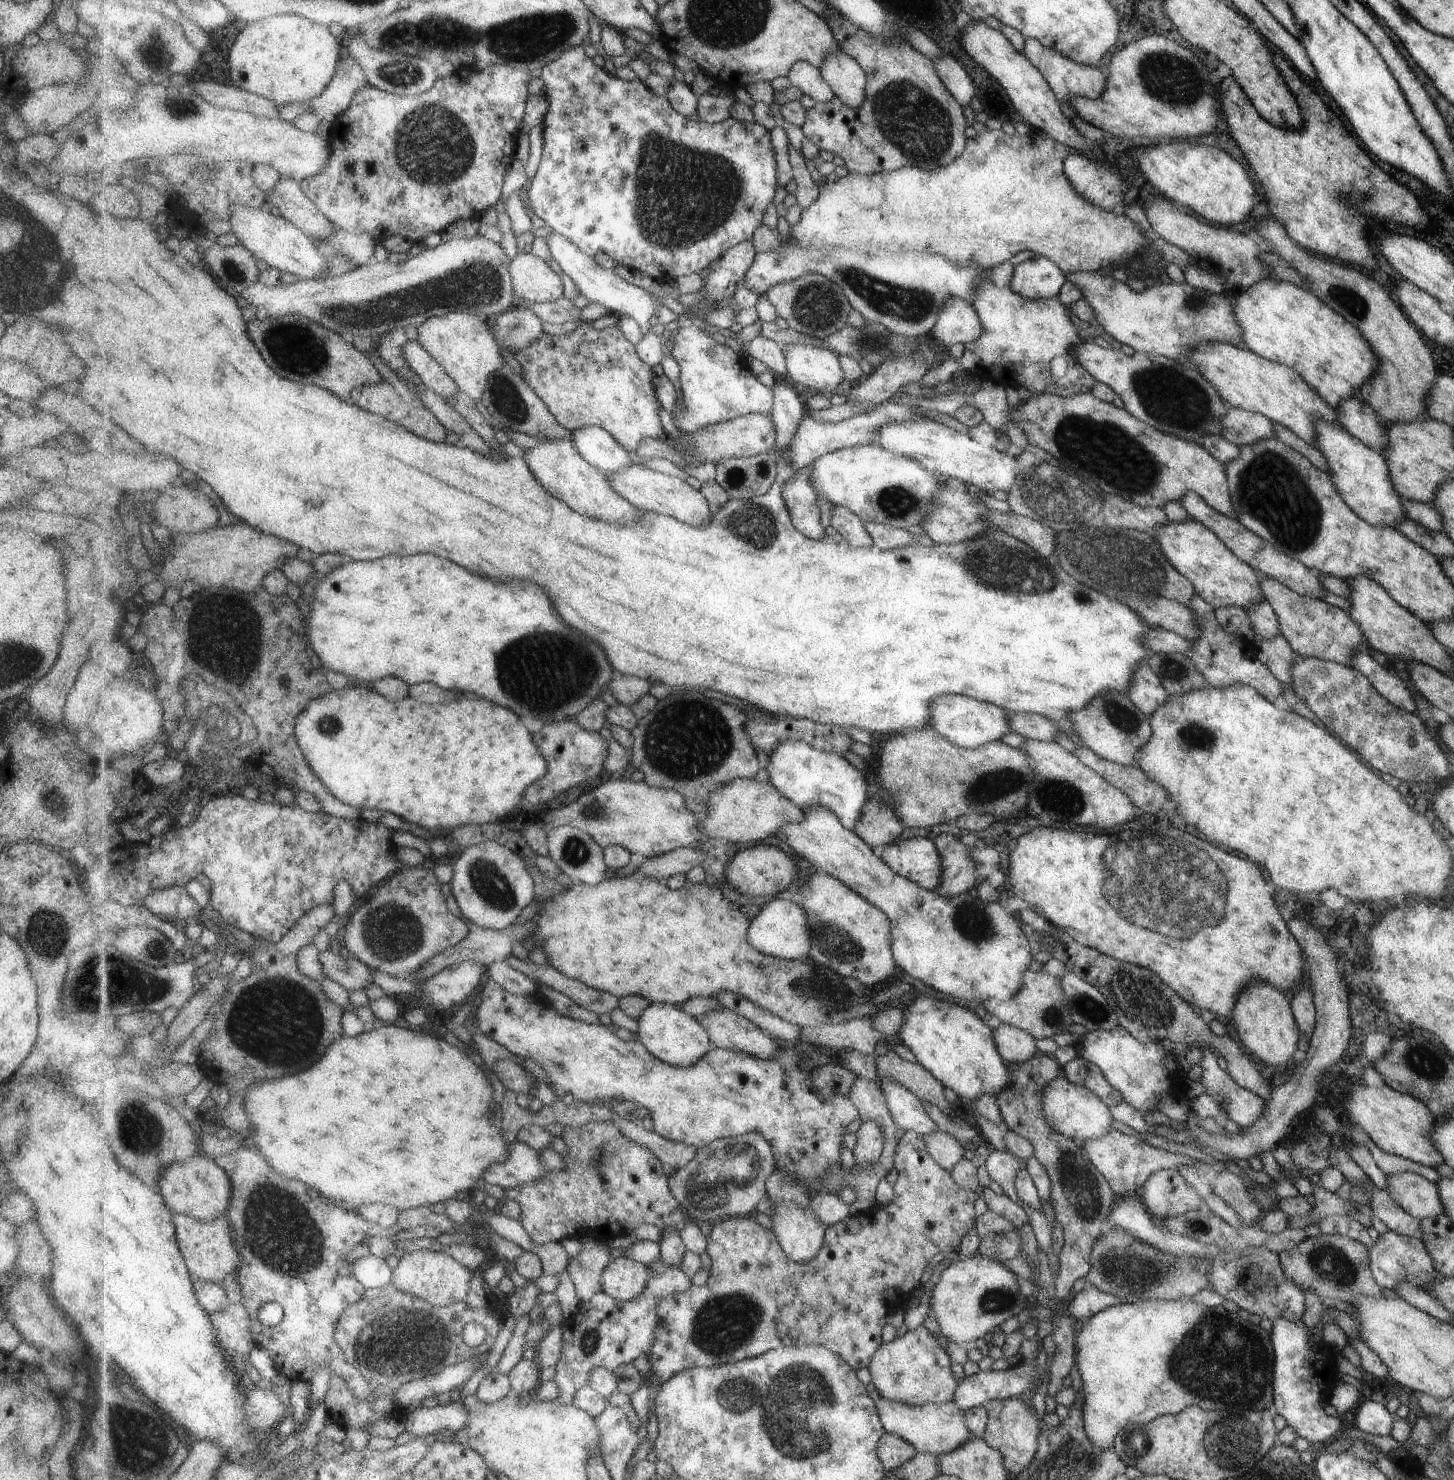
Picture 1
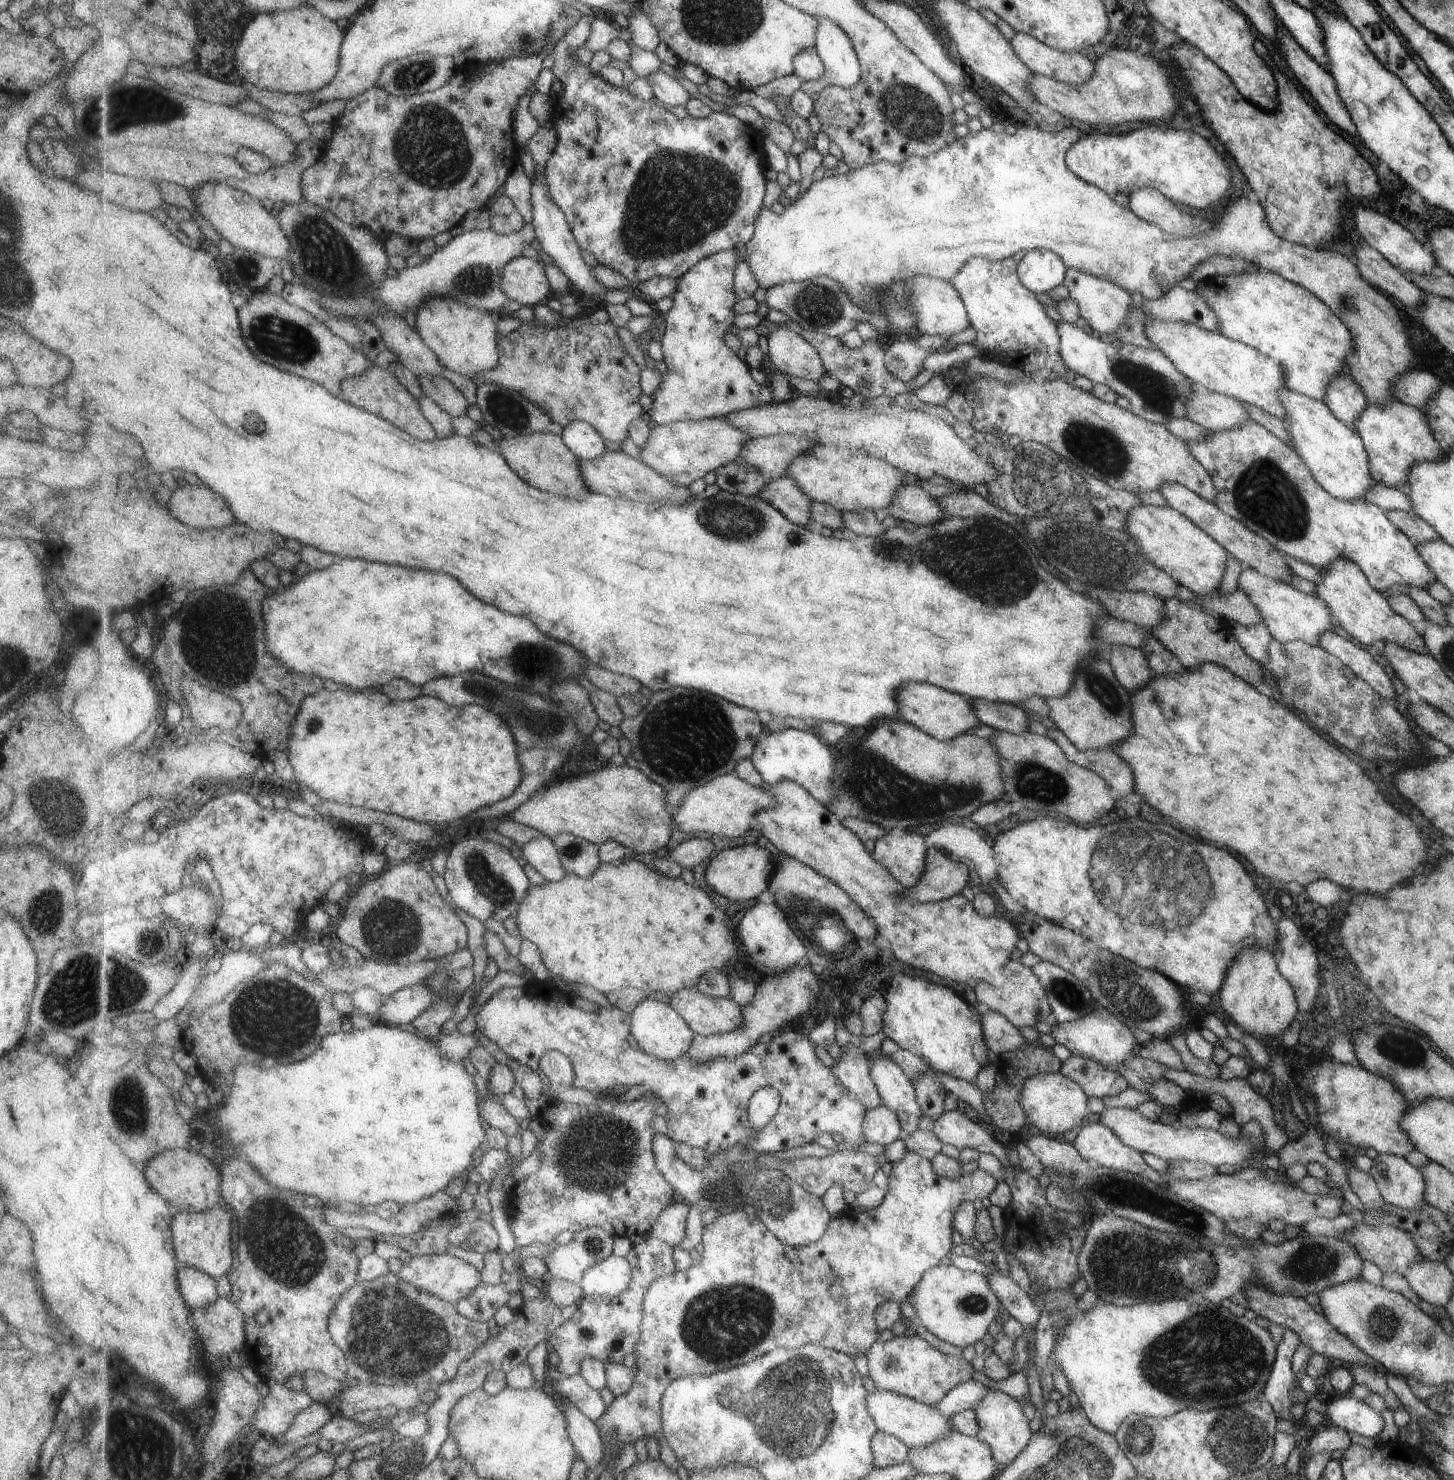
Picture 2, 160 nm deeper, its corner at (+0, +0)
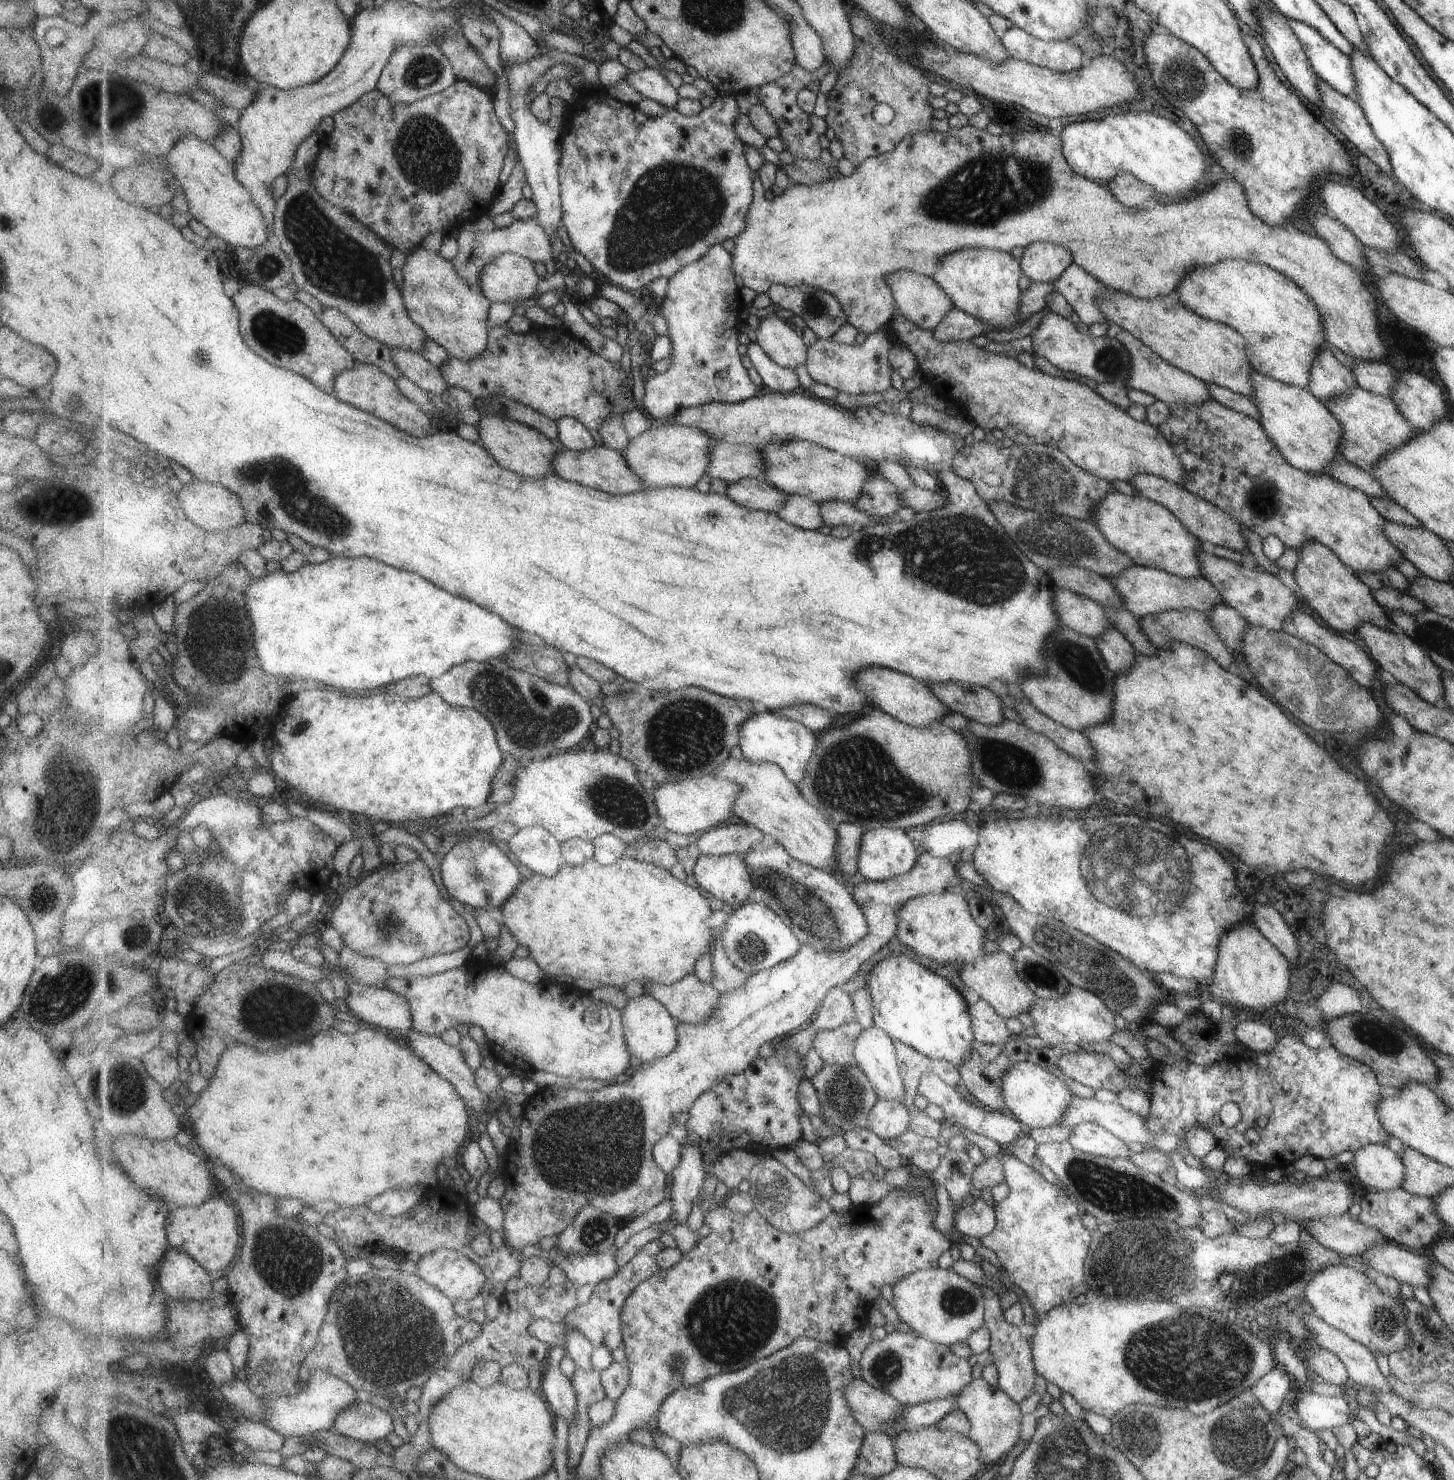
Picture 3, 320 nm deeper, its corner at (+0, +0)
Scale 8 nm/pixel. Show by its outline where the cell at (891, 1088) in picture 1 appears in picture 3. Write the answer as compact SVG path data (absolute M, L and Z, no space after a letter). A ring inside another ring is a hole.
M873 1025L855 1039L854 1047L857 1064L871 1079L880 1098L905 1103L907 1090L892 1036Z

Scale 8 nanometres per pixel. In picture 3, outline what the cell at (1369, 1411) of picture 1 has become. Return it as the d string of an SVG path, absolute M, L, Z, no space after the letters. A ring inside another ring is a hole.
M1305 1391L1296 1396L1292 1406L1295 1420L1299 1419L1308 1430L1335 1428L1347 1424L1349 1410L1341 1397L1317 1395L1315 1391Z

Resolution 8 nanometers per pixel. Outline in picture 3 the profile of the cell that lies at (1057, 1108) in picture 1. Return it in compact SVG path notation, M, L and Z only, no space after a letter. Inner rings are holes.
M1015 1061L1002 1074L1001 1092L1004 1106L1029 1129L1055 1125L1070 1106L1074 1096L1055 1076L1027 1061Z

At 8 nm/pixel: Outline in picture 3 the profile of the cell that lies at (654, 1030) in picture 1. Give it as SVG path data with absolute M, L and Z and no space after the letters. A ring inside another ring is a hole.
M645 994L633 997L628 1000L622 1011L626 1046L630 1054L642 1063L663 1058L676 1050L679 1044L678 1021L654 996Z

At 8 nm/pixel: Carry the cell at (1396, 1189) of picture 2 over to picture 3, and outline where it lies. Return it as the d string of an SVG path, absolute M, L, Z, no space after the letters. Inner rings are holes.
M1371 1143L1352 1153L1355 1176L1365 1187L1376 1188L1377 1191L1401 1188L1406 1168L1401 1156L1383 1143Z

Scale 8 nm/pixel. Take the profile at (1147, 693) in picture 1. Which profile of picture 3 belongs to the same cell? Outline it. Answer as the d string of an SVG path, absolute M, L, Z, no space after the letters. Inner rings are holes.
M1113 626L1104 633L1094 636L1098 651L1106 661L1106 667L1115 675L1125 672L1134 662L1134 648Z

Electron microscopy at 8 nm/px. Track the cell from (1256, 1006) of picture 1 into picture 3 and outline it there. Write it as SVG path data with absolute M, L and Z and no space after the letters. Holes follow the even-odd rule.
M1247 918L1237 927L1231 927L1221 936L1218 944L1213 982L1206 993L1211 999L1231 1009L1245 1009L1257 1015L1287 994L1288 962L1275 945L1259 932Z

